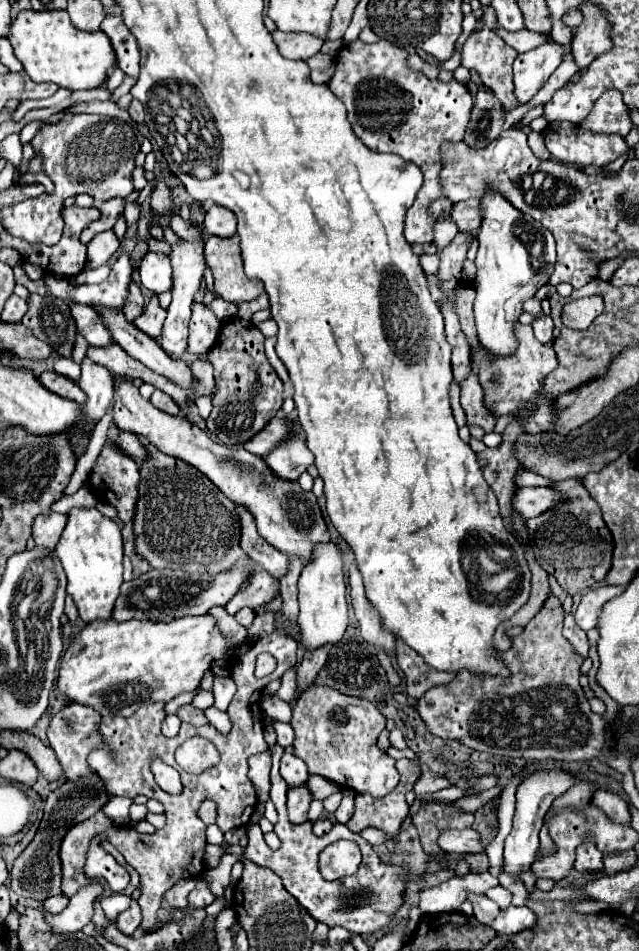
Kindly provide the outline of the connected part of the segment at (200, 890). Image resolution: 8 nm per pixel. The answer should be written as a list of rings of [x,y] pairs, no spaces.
[[[198,877],[198,885],[194,887],[194,891],[190,891],[188,895],[188,907],[184,909],[184,913],[192,913],[196,909],[204,909],[208,907],[216,897],[212,895],[212,891],[208,889],[208,885],[202,881],[202,877]]]

